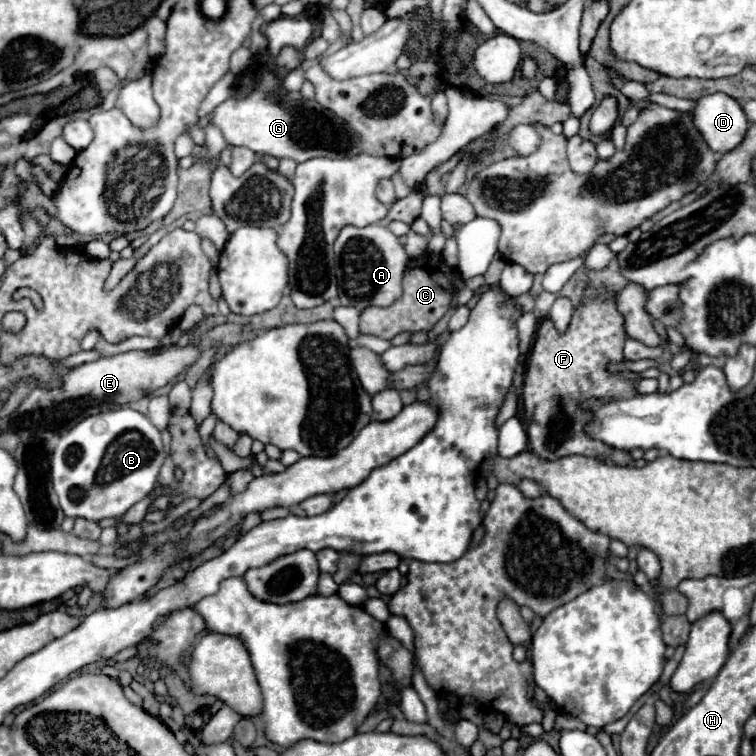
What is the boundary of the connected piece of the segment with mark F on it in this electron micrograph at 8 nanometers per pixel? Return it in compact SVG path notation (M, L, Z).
M592 287L584 291L584 299L574 309L564 333L554 327L552 319L542 321L526 359L522 391L524 417L530 417L526 429L530 449L574 449L574 455L594 457L614 465L634 465L628 451L608 447L584 433L584 427L592 421L592 413L584 407L588 399L632 399L638 395L638 379L608 371L608 363L624 361L624 341L624 317L616 309L616 295L602 299Z

